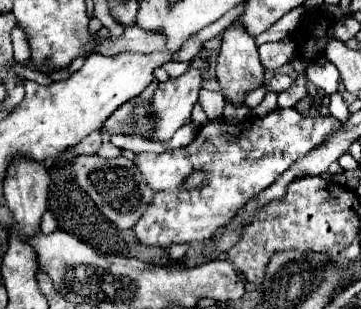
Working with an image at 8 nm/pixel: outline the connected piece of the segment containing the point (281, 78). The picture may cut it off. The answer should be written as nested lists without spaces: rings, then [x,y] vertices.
[[[274,73],[272,75],[272,79],[270,79],[270,83],[268,85],[264,85],[268,91],[274,91],[274,93],[282,93],[282,91],[286,91],[286,89],[290,89],[292,87],[292,79],[288,77],[288,75],[282,75],[282,73]]]

